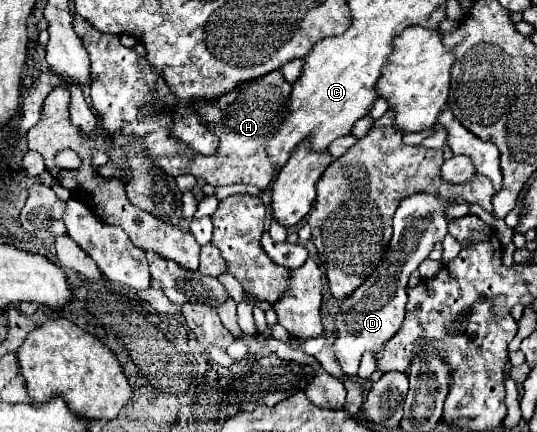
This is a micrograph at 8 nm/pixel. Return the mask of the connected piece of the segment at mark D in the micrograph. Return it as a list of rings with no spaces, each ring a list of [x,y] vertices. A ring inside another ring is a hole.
[[[411,195],[403,199],[395,217],[393,217],[393,239],[379,267],[349,295],[339,303],[339,311],[335,315],[335,361],[341,369],[355,377],[361,357],[365,351],[375,351],[379,345],[389,341],[395,331],[399,331],[405,319],[405,303],[407,303],[407,281],[409,275],[429,257],[435,243],[443,241],[447,235],[447,219],[443,219],[445,207],[451,203],[443,203],[443,199],[435,199],[433,195]]]

